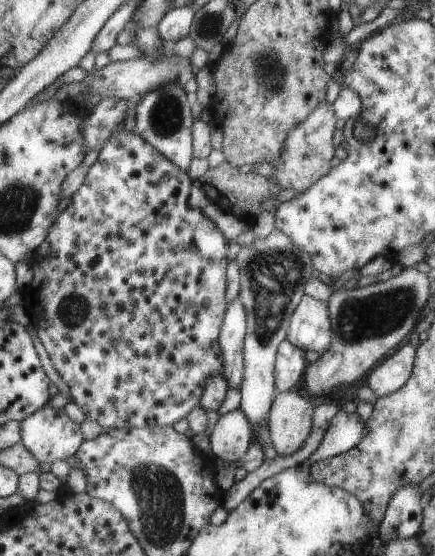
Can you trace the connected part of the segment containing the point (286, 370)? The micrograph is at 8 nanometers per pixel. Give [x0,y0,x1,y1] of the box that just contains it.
[276,340,309,393]

